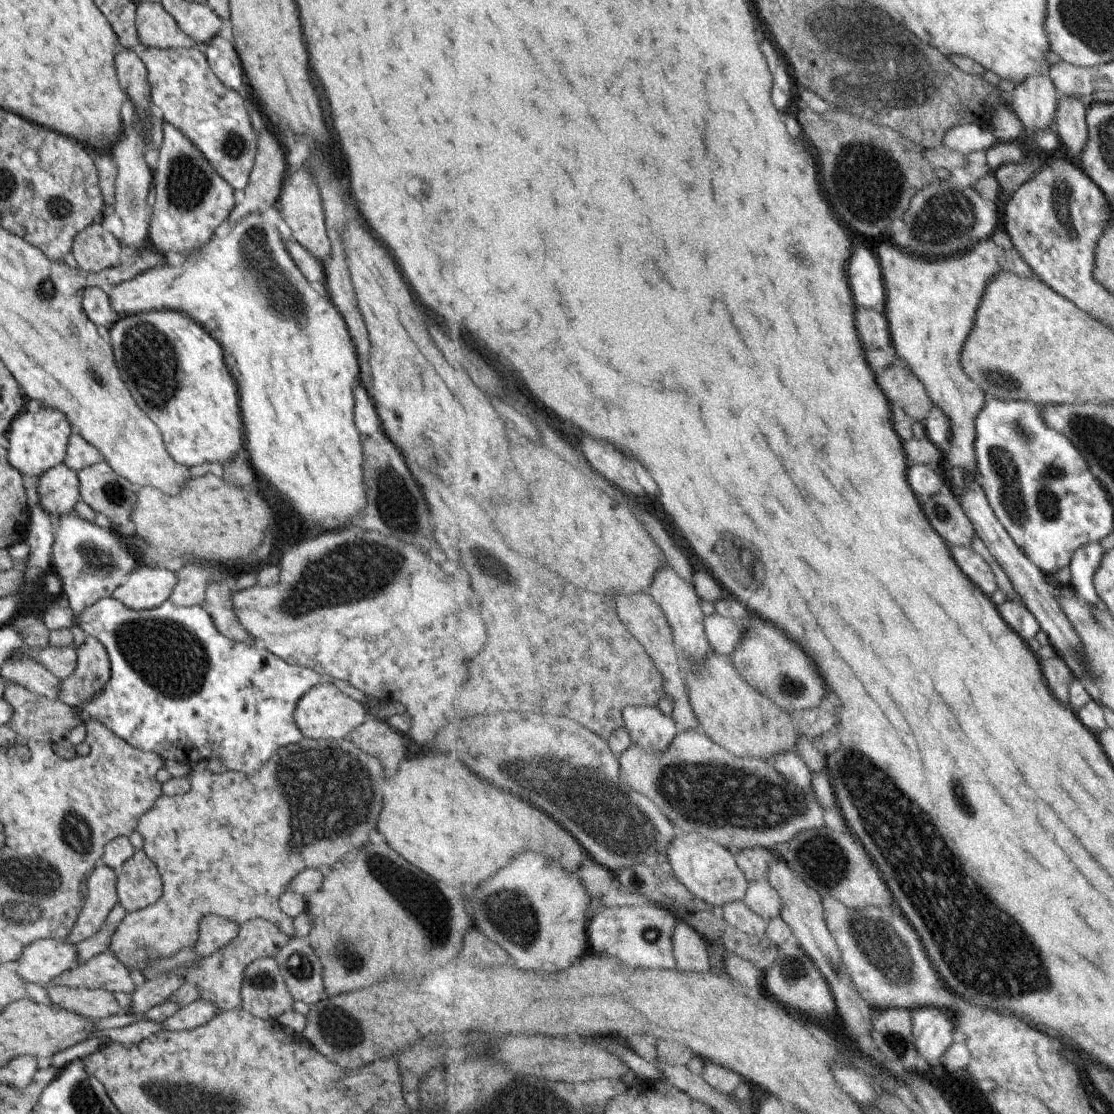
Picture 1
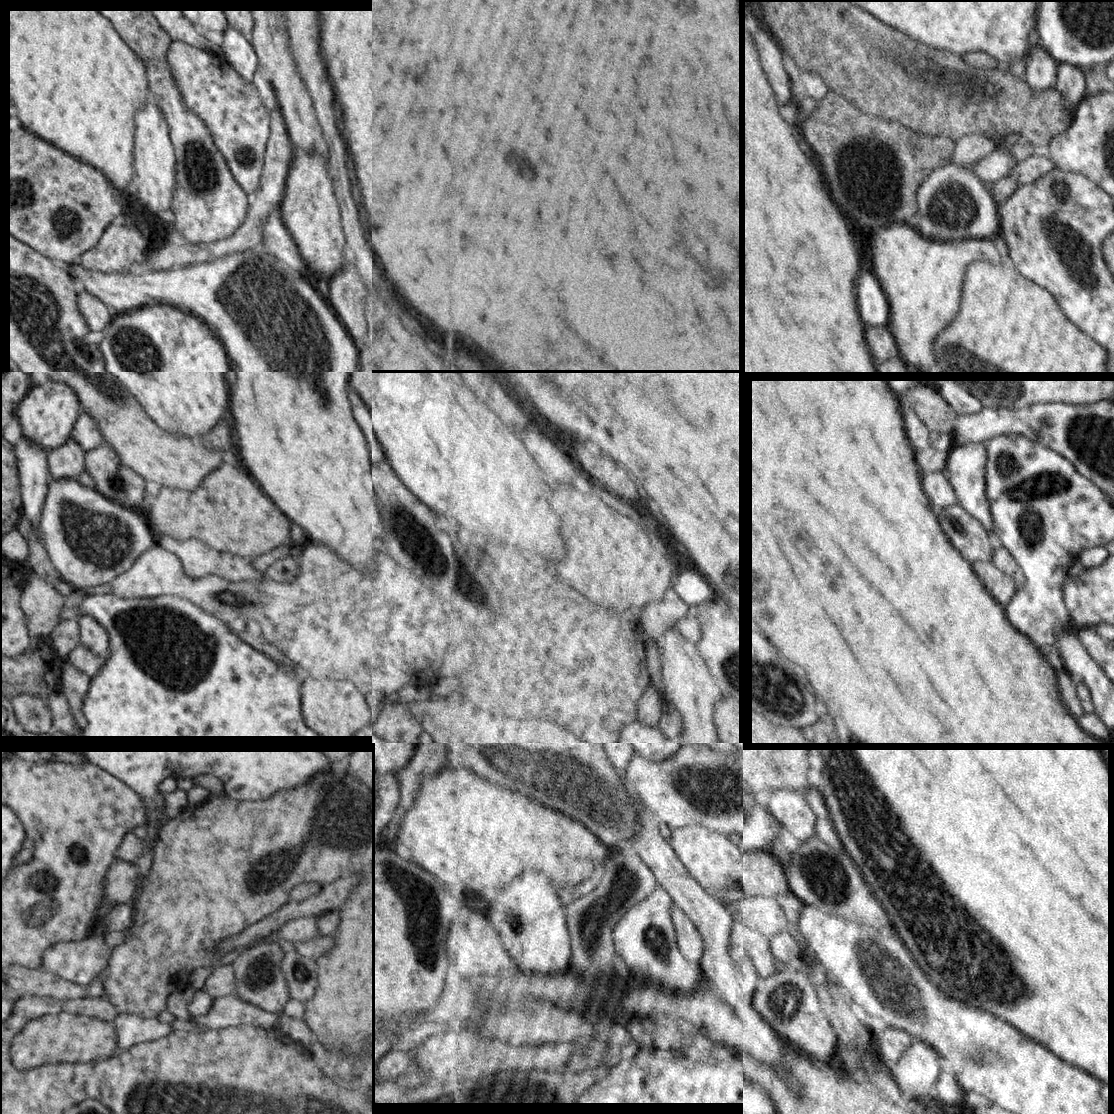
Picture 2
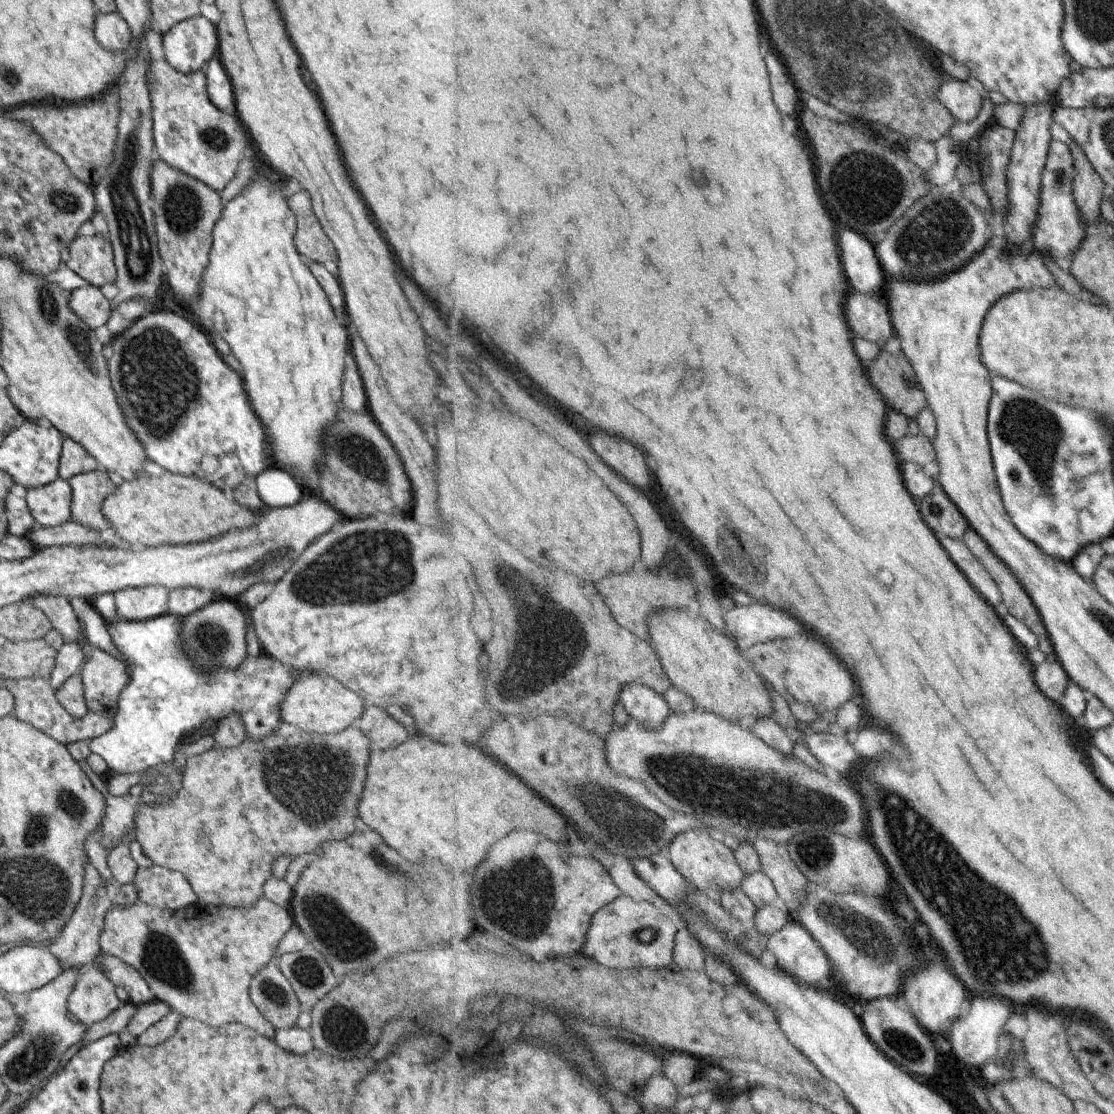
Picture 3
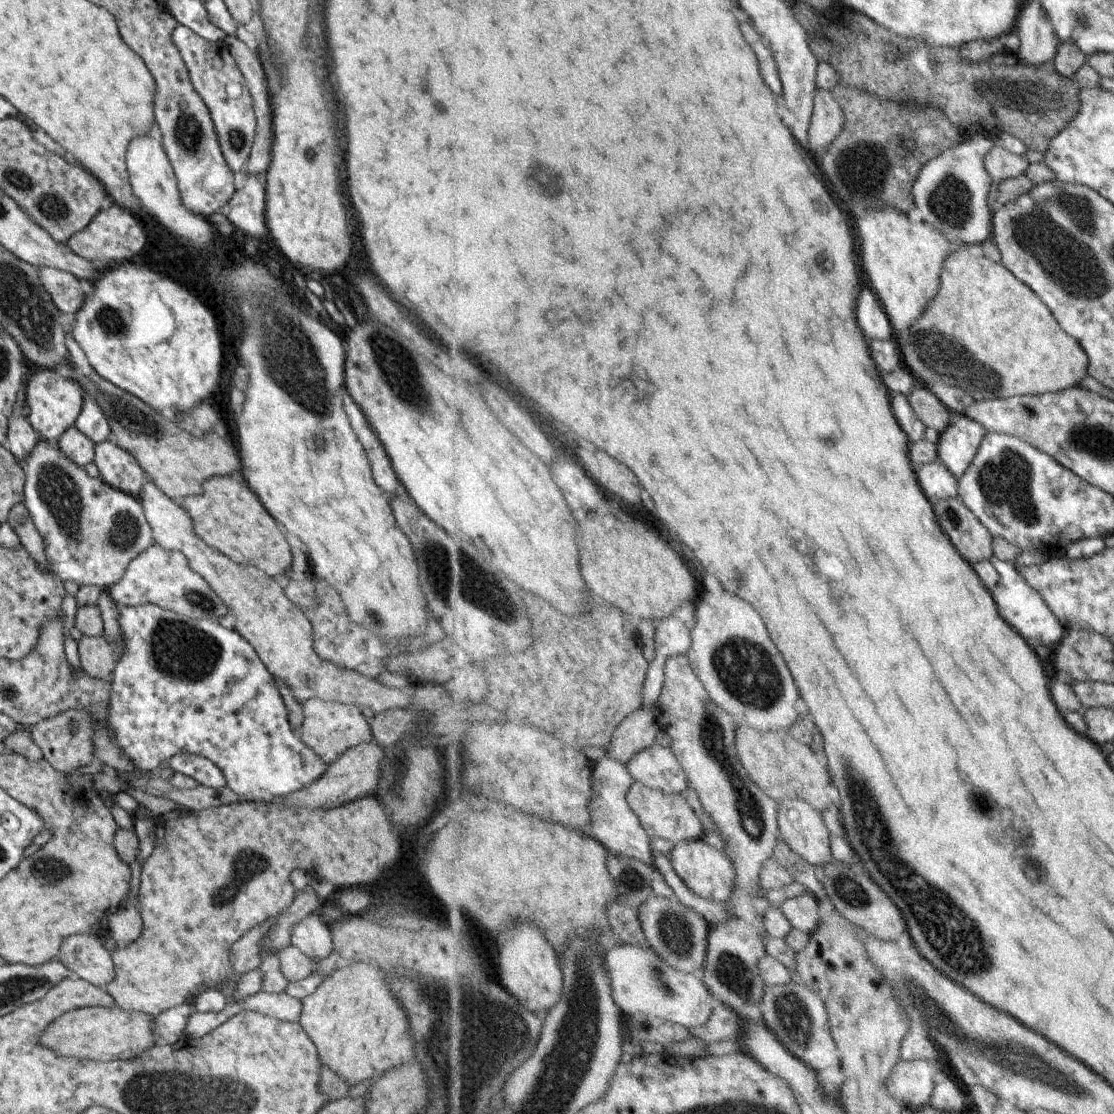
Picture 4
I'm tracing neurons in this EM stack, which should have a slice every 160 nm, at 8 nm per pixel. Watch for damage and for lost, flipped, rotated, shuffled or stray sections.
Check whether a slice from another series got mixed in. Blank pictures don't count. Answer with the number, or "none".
none

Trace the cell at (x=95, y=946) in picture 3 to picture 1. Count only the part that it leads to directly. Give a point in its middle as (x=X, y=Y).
(x=101, y=895)

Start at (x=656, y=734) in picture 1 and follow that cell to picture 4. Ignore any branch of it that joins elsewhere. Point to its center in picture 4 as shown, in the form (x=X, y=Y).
(x=659, y=768)

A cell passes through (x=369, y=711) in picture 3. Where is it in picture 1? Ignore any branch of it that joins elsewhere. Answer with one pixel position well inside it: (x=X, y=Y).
(x=376, y=739)

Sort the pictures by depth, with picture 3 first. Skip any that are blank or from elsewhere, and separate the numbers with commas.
3, 1, 2, 4

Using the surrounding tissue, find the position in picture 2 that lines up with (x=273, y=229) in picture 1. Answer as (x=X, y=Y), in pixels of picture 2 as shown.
(x=282, y=240)

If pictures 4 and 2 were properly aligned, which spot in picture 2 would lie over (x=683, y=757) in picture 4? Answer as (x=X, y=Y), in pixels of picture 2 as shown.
(x=686, y=745)

